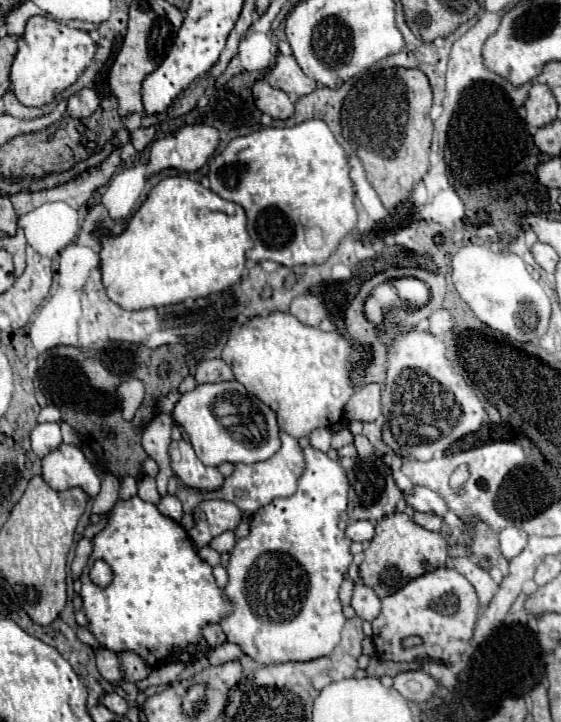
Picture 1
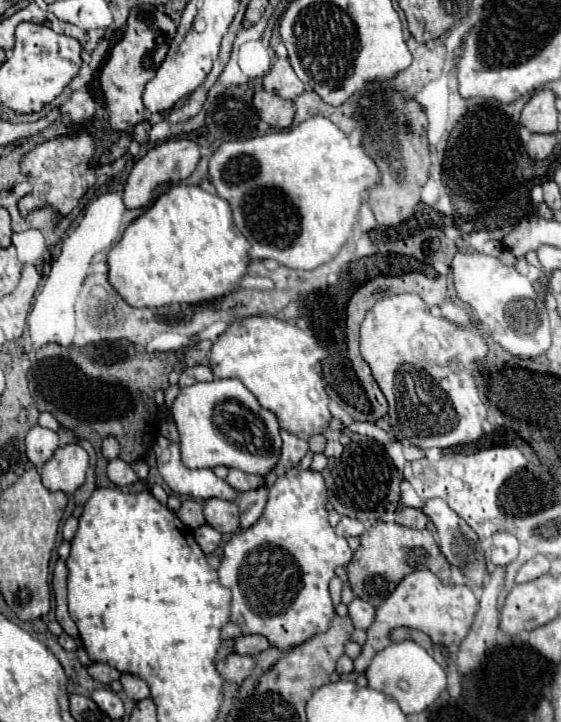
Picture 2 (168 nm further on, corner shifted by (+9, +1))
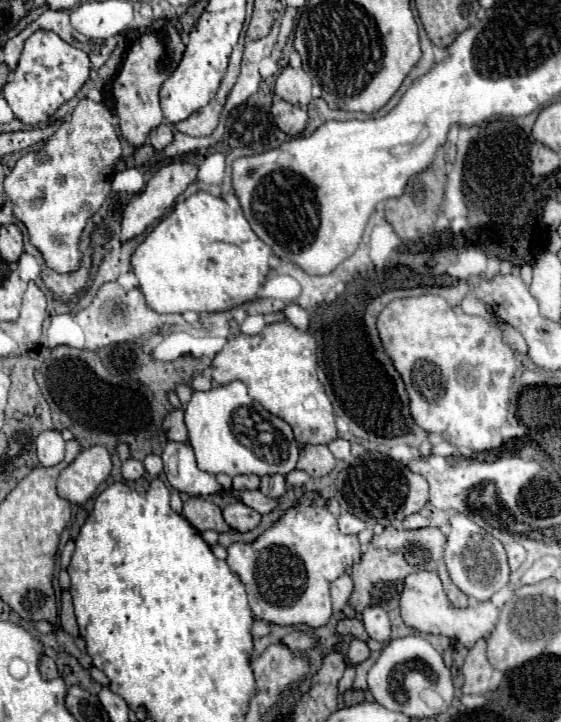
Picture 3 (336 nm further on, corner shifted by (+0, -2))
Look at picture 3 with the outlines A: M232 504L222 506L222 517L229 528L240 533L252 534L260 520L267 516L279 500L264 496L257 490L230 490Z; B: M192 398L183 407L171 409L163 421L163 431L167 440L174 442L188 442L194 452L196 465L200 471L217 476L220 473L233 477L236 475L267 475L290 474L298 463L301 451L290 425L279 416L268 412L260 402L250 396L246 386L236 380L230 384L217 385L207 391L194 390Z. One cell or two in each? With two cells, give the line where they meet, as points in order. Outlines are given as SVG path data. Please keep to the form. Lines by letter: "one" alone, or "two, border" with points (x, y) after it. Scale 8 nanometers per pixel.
A: two, border (232, 499), (245, 503), (265, 516)
B: two, border (185, 409), (184, 422), (187, 441)

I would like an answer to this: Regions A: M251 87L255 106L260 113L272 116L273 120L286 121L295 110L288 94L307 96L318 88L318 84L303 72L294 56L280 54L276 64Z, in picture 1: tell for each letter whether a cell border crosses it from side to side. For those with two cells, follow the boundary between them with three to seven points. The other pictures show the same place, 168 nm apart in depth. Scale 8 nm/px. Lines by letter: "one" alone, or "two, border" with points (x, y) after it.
A: two, border (262, 79), (275, 87), (287, 94)

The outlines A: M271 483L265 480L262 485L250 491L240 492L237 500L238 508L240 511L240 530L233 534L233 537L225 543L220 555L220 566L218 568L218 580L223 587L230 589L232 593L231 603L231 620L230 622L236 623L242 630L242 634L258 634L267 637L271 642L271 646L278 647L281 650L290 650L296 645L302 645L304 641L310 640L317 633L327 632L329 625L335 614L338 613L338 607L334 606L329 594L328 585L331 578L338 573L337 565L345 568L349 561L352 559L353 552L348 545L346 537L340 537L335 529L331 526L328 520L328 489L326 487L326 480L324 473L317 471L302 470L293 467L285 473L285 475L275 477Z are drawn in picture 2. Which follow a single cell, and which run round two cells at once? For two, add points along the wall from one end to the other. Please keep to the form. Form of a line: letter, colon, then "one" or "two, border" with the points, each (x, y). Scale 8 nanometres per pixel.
A: two, border (270, 483), (266, 503), (261, 514), (249, 526), (241, 529)

